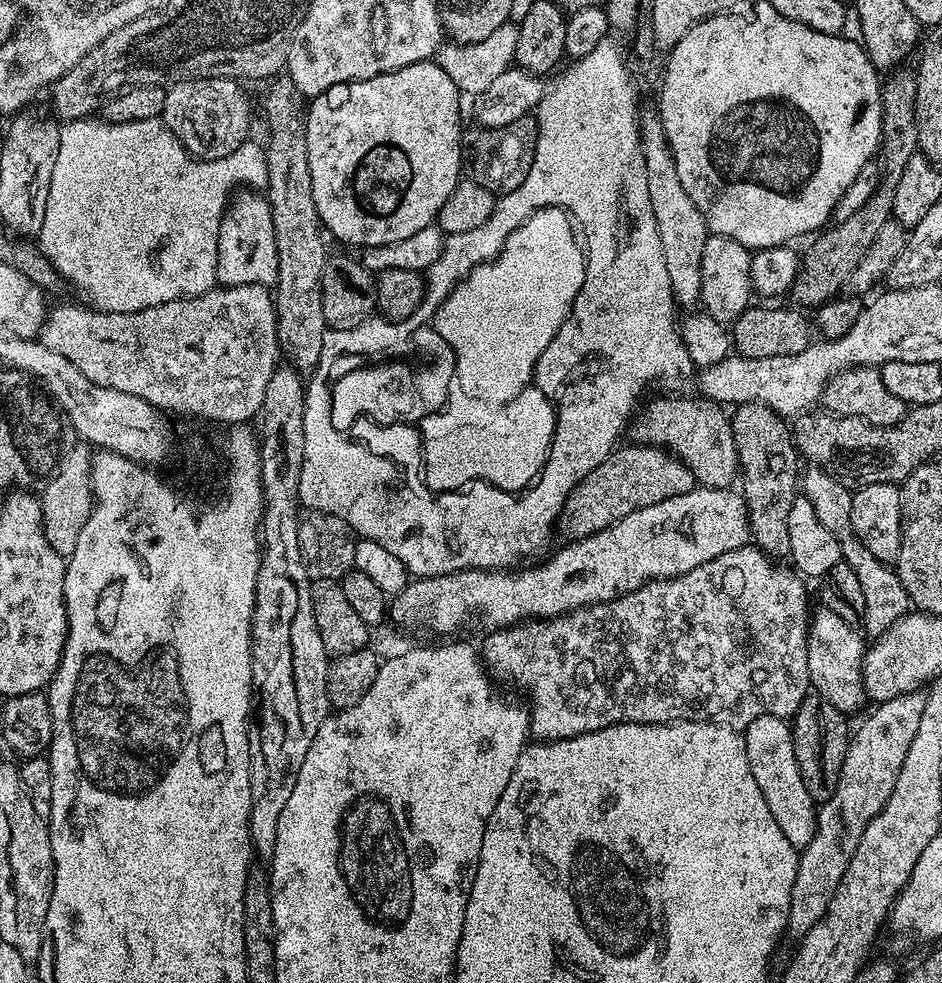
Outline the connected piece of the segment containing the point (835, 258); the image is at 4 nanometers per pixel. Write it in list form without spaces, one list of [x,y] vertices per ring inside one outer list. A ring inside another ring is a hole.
[[[900,74],[890,77],[889,80],[885,79],[880,90],[880,109],[882,126],[878,160],[884,163],[885,184],[884,180],[877,183],[875,192],[864,203],[862,210],[851,214],[845,220],[837,219],[831,226],[825,227],[815,237],[817,240],[809,246],[808,253],[803,253],[800,272],[790,289],[790,296],[797,300],[795,303],[801,309],[812,310],[833,299],[847,285],[850,274],[856,269],[858,262],[862,262],[874,238],[878,238],[878,230],[882,230],[882,226],[886,226],[886,222],[893,219],[892,207],[896,183],[898,178],[902,178],[902,170],[906,162],[910,162],[910,158],[918,152],[915,75]]]

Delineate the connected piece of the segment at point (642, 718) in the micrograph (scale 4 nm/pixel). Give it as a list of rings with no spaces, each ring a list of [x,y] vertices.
[[[755,546],[736,548],[722,554],[694,570],[671,580],[649,580],[642,587],[605,604],[592,604],[588,608],[579,608],[577,612],[567,612],[565,616],[554,616],[542,620],[526,620],[511,628],[493,631],[492,636],[482,644],[482,660],[487,671],[497,681],[505,680],[516,688],[528,692],[530,703],[530,732],[537,741],[573,740],[576,736],[585,736],[587,732],[601,732],[615,724],[674,724],[677,720],[705,720],[707,724],[720,724],[724,728],[743,730],[759,716],[795,717],[796,711],[804,703],[810,692],[808,678],[808,625],[810,607],[808,592],[801,573],[791,567],[783,568],[783,563],[766,555]]]

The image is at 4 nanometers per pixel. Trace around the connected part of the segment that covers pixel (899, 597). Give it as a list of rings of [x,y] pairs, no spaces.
[[[808,466],[805,469],[805,472],[804,469],[802,472],[803,495],[807,496],[808,501],[814,506],[814,512],[818,514],[822,526],[826,526],[826,530],[830,530],[830,534],[834,534],[834,538],[840,543],[843,563],[848,564],[850,570],[854,570],[862,586],[862,602],[864,603],[862,615],[864,615],[865,628],[863,631],[869,637],[872,635],[872,638],[879,638],[890,630],[890,626],[896,620],[909,615],[910,601],[900,581],[900,575],[896,573],[895,567],[874,558],[874,554],[870,554],[870,550],[866,550],[866,546],[862,546],[862,542],[854,534],[852,524],[848,520],[852,509],[853,489],[841,480],[835,480],[833,476],[826,474],[820,468]]]

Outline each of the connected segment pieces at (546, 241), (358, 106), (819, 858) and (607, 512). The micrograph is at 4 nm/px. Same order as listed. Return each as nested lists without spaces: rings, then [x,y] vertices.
[[[559,206],[540,208],[514,230],[495,258],[472,268],[433,316],[433,328],[455,352],[454,383],[472,386],[472,380],[500,380],[500,368],[504,368],[504,376],[508,376],[504,384],[514,390],[519,388],[517,380],[523,372],[533,371],[539,356],[566,320],[584,282],[586,264],[571,217]]]
[[[432,60],[412,63],[397,71],[383,72],[374,78],[330,86],[330,90],[311,97],[304,117],[306,154],[312,167],[310,186],[314,190],[314,202],[320,215],[321,225],[326,229],[329,237],[334,236],[344,244],[357,244],[357,249],[360,250],[377,248],[394,242],[402,242],[410,238],[410,234],[418,234],[418,230],[422,230],[439,217],[446,198],[450,198],[450,194],[462,179],[462,173],[460,173],[460,99],[462,99],[460,89],[454,86],[454,82],[450,82],[450,76]]]
[[[917,690],[883,701],[865,718],[864,725],[857,732],[855,729],[854,735],[849,739],[848,753],[840,771],[838,786],[834,794],[819,805],[814,838],[810,838],[810,842],[799,853],[796,862],[796,877],[790,890],[790,910],[786,929],[789,937],[792,935],[796,936],[795,938],[803,938],[828,913],[830,898],[846,874],[850,858],[854,858],[866,826],[884,809],[894,790],[896,779],[902,770],[902,762],[906,762],[906,750],[910,750],[910,742],[914,742],[914,734],[918,734],[918,724],[922,722],[924,697],[925,693]]]
[[[651,446],[639,447],[617,447],[589,476],[579,481],[580,485],[573,490],[572,496],[570,492],[562,513],[562,528],[564,524],[569,537],[593,536],[595,532],[626,518],[626,514],[634,514],[640,508],[654,506],[654,502],[686,494],[697,487],[692,471],[671,452]]]

